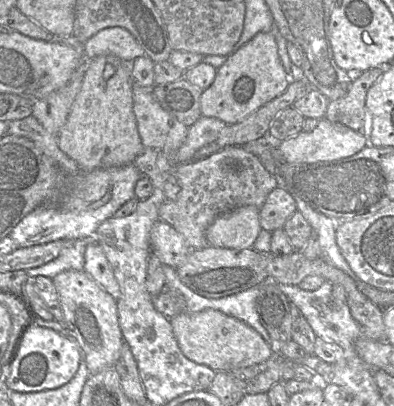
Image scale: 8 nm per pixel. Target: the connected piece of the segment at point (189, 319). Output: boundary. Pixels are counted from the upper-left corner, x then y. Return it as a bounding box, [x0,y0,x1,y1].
[170,310,272,371]

